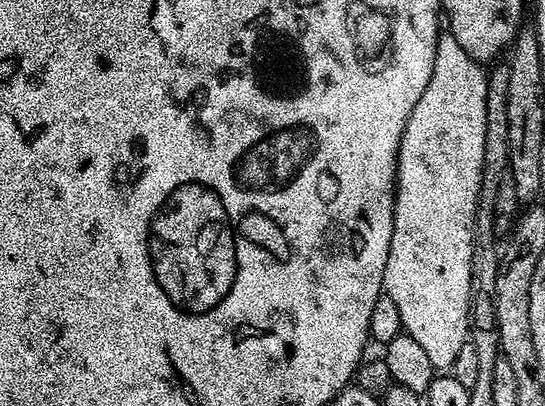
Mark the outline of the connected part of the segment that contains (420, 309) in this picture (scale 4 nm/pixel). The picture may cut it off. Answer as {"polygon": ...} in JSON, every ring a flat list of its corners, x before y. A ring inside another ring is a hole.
{"polygon":[[442,35,438,39,438,47,434,55,434,71,430,83,426,83,426,91,422,91,422,99,414,103,414,111,410,111,410,119,402,131,402,139,398,147,396,160,396,202,394,203,394,231,390,235,390,255,386,259,383,292,394,299,398,306,398,315,402,315,403,332,409,333,415,341,426,350,430,363,438,371,451,370,454,359,458,359,458,351,469,344,468,304,470,303,470,263,472,262,472,244,476,233,476,204,478,203,479,187,483,177,483,147,486,140,487,115,487,83,486,69,462,47,458,47,458,39,451,35]]}

